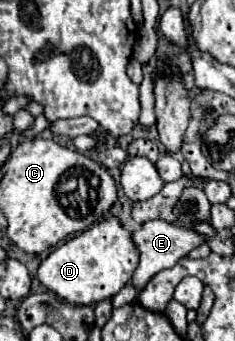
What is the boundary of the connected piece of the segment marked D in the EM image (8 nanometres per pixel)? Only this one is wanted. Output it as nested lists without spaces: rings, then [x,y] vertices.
[[[111,215],[51,251],[41,263],[37,277],[49,291],[57,293],[67,303],[95,305],[103,299],[115,297],[131,281],[137,261],[139,251],[133,243],[133,235]]]

